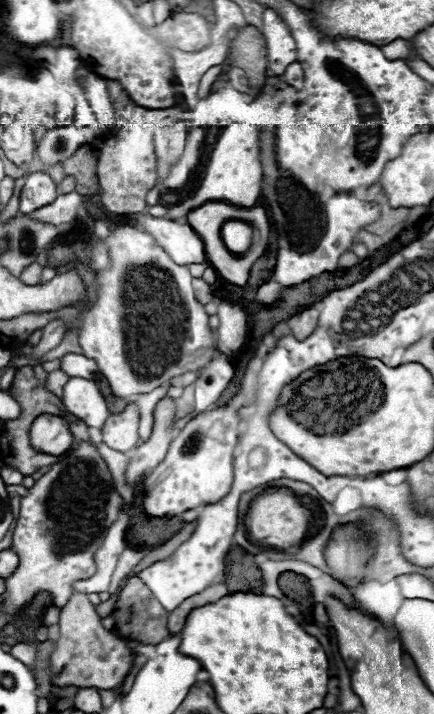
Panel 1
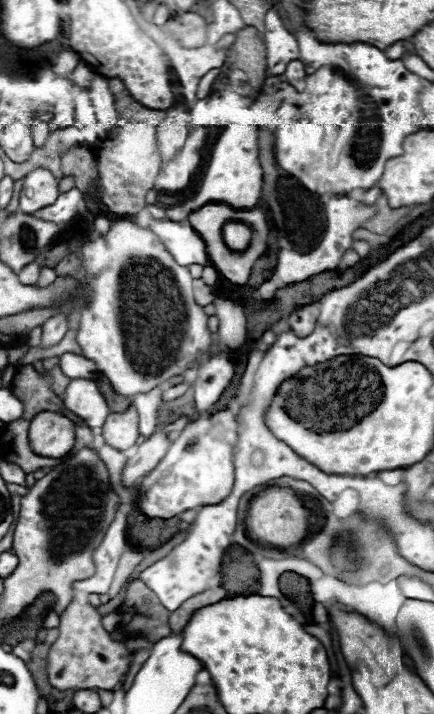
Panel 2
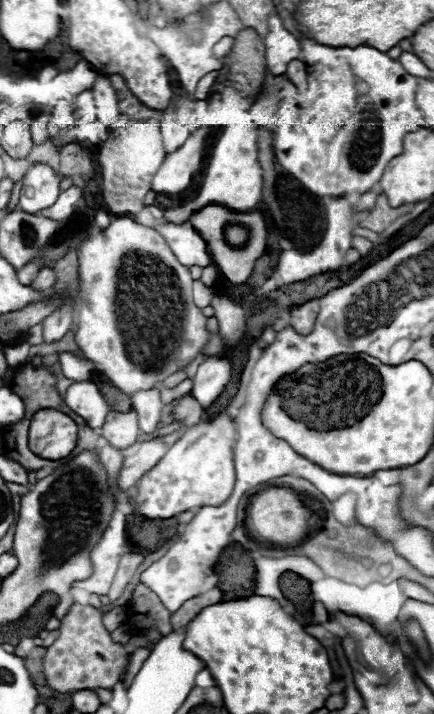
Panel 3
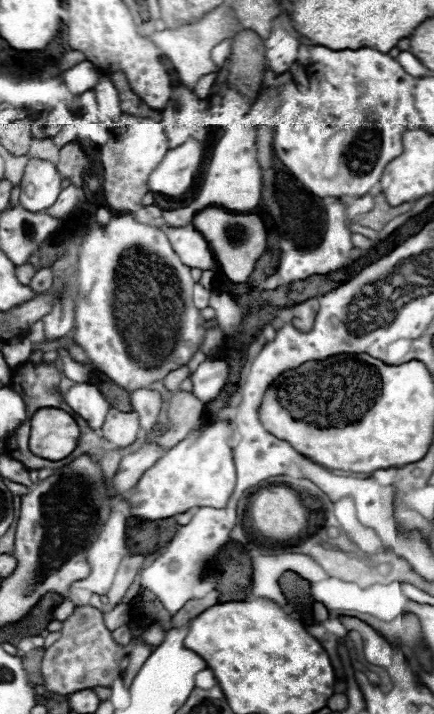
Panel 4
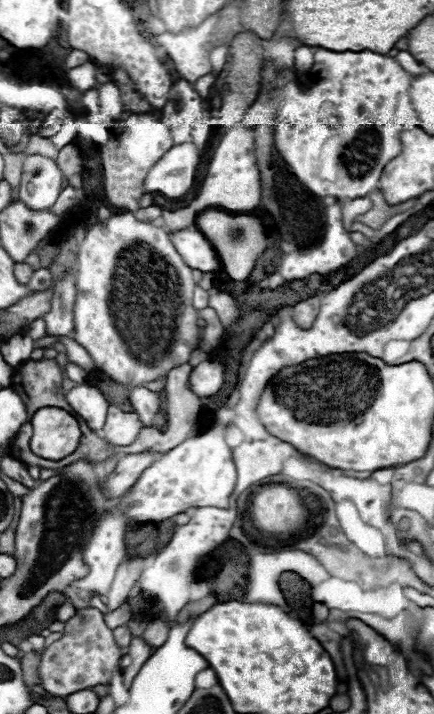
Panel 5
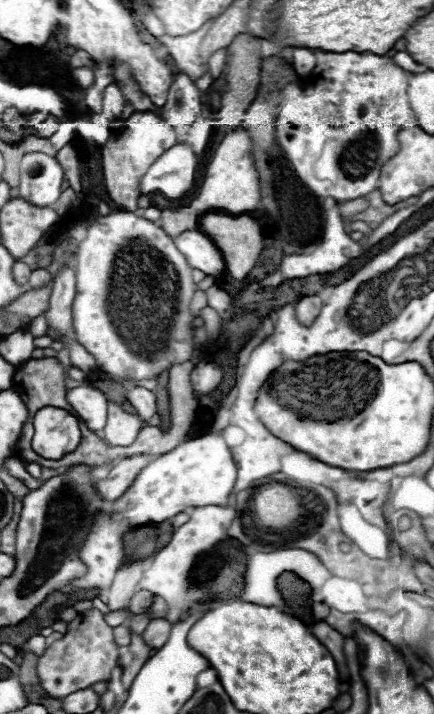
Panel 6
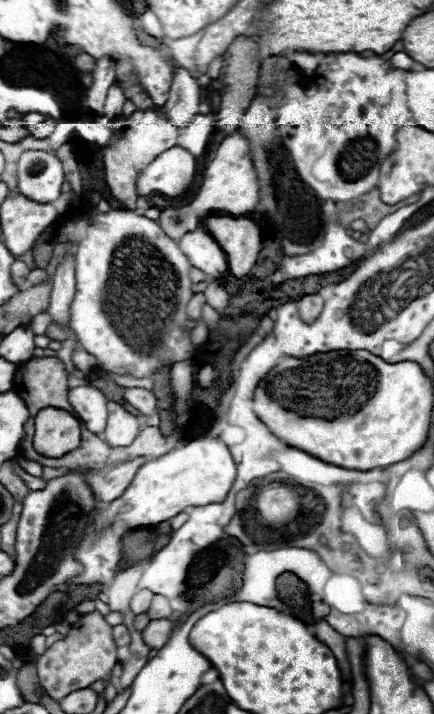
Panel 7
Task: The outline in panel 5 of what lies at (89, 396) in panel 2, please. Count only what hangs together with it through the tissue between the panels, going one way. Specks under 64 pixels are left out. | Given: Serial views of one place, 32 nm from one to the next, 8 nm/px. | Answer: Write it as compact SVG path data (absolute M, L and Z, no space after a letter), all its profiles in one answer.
M78 384L72 390L66 392L66 402L72 406L72 410L86 420L88 428L98 432L104 428L106 412L108 412L108 400L104 394L88 384Z

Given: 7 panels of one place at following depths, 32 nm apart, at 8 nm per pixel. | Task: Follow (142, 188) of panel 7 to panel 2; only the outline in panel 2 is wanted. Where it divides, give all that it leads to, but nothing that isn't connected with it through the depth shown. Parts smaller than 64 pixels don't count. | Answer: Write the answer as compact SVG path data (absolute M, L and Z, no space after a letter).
M198 128L194 130L184 148L178 152L178 156L174 156L156 176L154 180L154 188L160 192L180 192L190 184L192 174L198 170L200 166L200 156L202 156L202 146L204 146L204 138L206 138L206 128Z

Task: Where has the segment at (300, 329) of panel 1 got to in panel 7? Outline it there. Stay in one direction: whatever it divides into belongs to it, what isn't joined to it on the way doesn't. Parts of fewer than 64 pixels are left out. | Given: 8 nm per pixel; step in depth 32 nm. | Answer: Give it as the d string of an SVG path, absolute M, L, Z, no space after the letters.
M308 294L298 300L298 312L304 322L314 322L324 306L324 298L320 294Z

